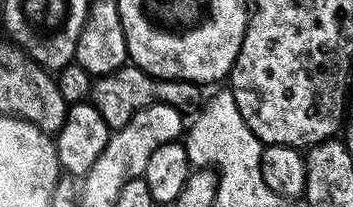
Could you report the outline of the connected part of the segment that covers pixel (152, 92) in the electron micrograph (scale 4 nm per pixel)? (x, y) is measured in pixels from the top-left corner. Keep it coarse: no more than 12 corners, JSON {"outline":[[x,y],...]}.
{"outline":[[135,65],[93,82],[90,102],[109,132],[150,105],[188,117],[201,84],[159,79]]}

